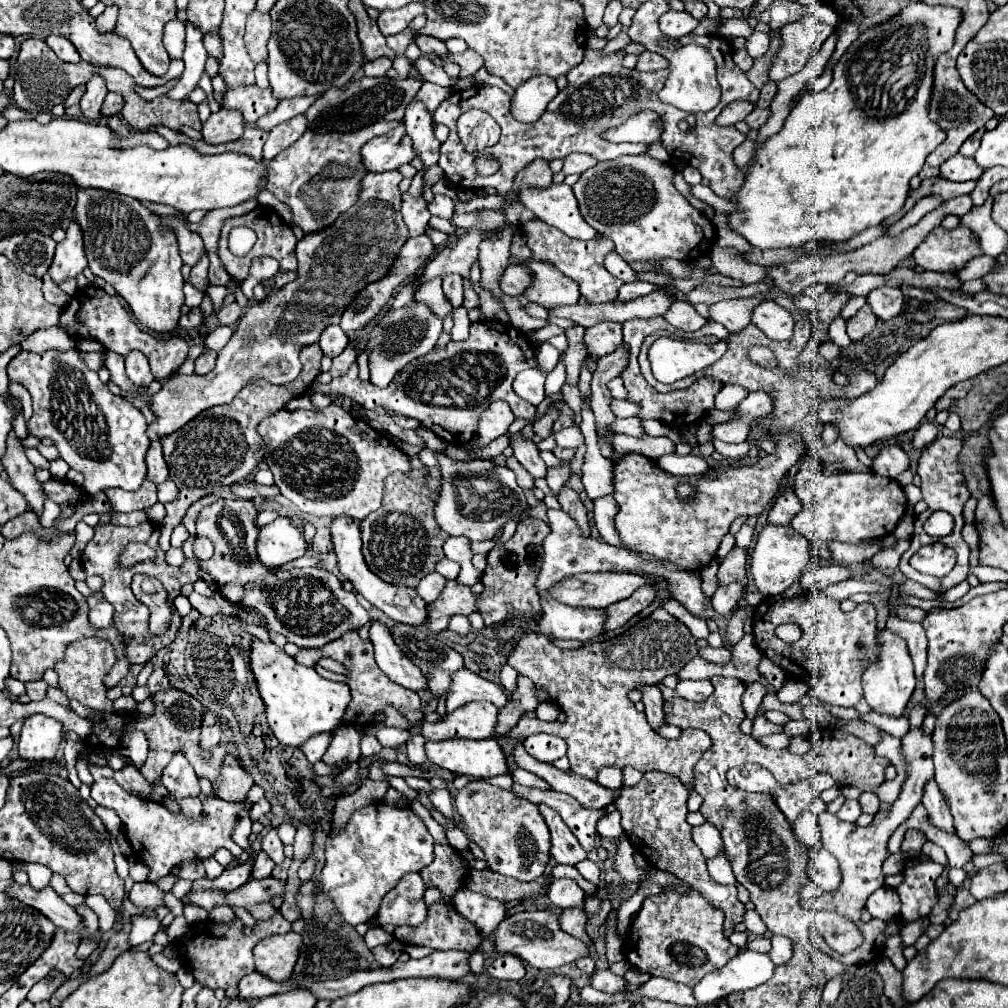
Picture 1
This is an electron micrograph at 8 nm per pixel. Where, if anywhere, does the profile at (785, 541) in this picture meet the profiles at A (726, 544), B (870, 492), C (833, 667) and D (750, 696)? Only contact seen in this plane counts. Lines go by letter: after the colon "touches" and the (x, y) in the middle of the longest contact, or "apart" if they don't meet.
A: apart
B: touches (805, 540)
C: touches (781, 593)
D: apart

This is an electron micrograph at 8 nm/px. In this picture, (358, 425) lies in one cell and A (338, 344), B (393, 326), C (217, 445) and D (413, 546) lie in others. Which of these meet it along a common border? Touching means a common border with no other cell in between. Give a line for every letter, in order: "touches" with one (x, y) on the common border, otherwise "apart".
A: apart
B: apart
C: touches (260, 434)
D: touches (383, 492)

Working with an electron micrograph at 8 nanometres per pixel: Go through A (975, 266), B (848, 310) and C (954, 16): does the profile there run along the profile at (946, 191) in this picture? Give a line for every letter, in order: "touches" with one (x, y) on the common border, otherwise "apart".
A: apart
B: apart
C: touches (904, 203)

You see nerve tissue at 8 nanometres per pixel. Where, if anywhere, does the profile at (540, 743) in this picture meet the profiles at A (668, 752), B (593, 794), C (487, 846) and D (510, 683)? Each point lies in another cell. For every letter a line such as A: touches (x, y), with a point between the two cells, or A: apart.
A: touches (562, 739)
B: touches (533, 757)
C: apart
D: apart

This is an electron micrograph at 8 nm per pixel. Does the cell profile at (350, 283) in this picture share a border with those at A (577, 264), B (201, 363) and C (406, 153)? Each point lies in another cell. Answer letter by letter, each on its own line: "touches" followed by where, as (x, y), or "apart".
A: apart
B: touches (210, 370)
C: touches (383, 171)

